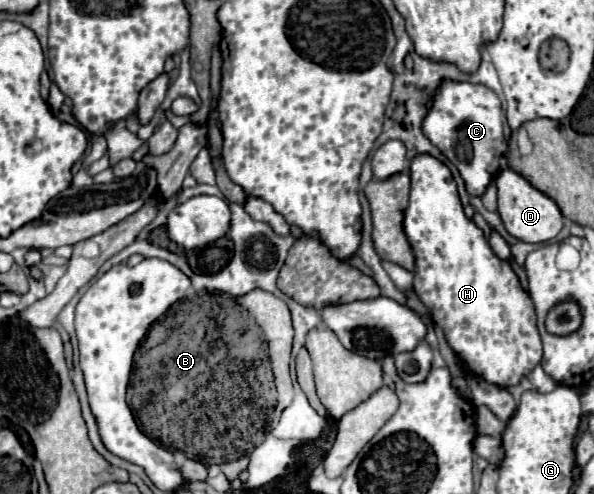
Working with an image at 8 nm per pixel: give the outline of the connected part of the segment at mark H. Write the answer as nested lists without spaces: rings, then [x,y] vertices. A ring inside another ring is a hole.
[[[417,154],[411,164],[411,198],[404,212],[403,228],[415,254],[413,290],[427,306],[431,320],[443,330],[447,344],[459,362],[475,376],[501,388],[517,386],[539,362],[543,354],[537,314],[531,296],[521,286],[519,276],[507,260],[497,258],[483,232],[463,212],[455,180],[449,168],[429,154]]]

